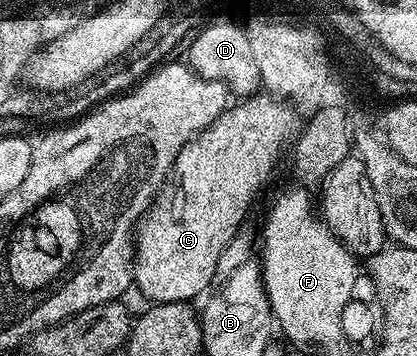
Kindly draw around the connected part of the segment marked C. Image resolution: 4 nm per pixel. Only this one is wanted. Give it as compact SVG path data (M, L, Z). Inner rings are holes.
M269 92L247 96L231 104L211 125L198 133L180 151L174 160L173 170L162 186L154 204L146 211L146 216L136 226L134 238L134 280L133 284L147 297L147 302L176 303L193 302L214 283L216 263L224 255L224 247L243 228L246 208L254 201L254 196L266 185L266 180L278 165L278 156L297 138L303 124L299 110L289 101L279 99Z

